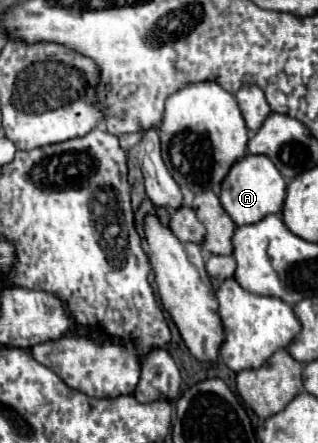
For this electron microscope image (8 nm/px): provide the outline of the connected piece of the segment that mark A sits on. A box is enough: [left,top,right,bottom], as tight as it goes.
[221,155,285,225]

